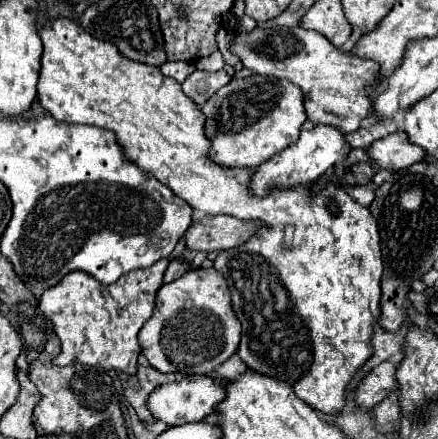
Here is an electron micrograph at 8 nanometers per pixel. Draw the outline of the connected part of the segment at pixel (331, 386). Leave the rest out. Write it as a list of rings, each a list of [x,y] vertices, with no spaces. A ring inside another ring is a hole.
[[[69,17],[45,21],[39,37],[43,41],[43,59],[37,99],[57,121],[95,125],[113,131],[127,159],[137,163],[143,173],[153,175],[175,191],[175,195],[187,201],[195,211],[207,215],[229,213],[265,223],[265,227],[245,245],[221,251],[215,259],[215,269],[225,275],[233,297],[233,311],[243,325],[237,353],[249,369],[291,383],[297,397],[315,411],[337,415],[345,407],[349,381],[373,355],[373,325],[381,317],[381,241],[377,221],[369,209],[333,185],[321,189],[313,197],[309,187],[273,191],[273,195],[265,199],[251,195],[249,179],[253,171],[225,169],[209,161],[209,139],[203,131],[205,115],[187,95],[183,95],[181,85],[175,79],[165,77],[159,67],[129,61],[113,43],[91,37]]]

